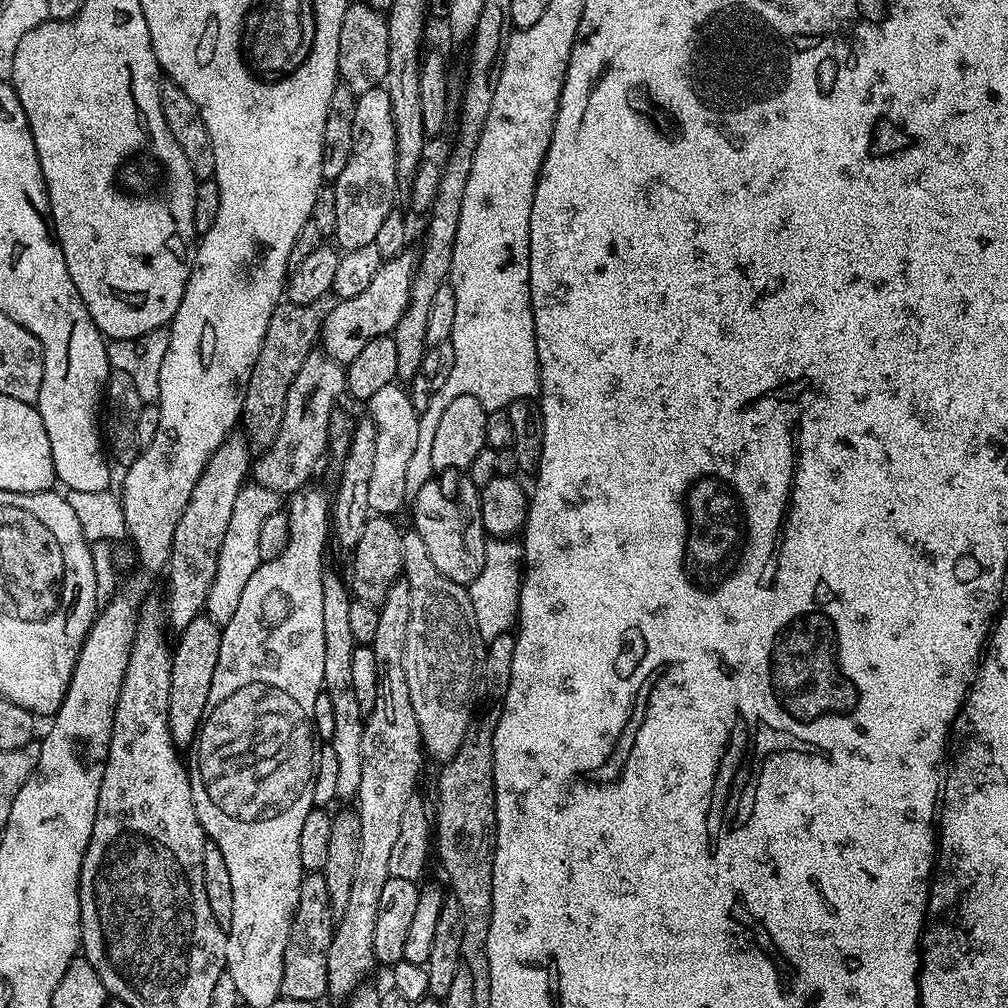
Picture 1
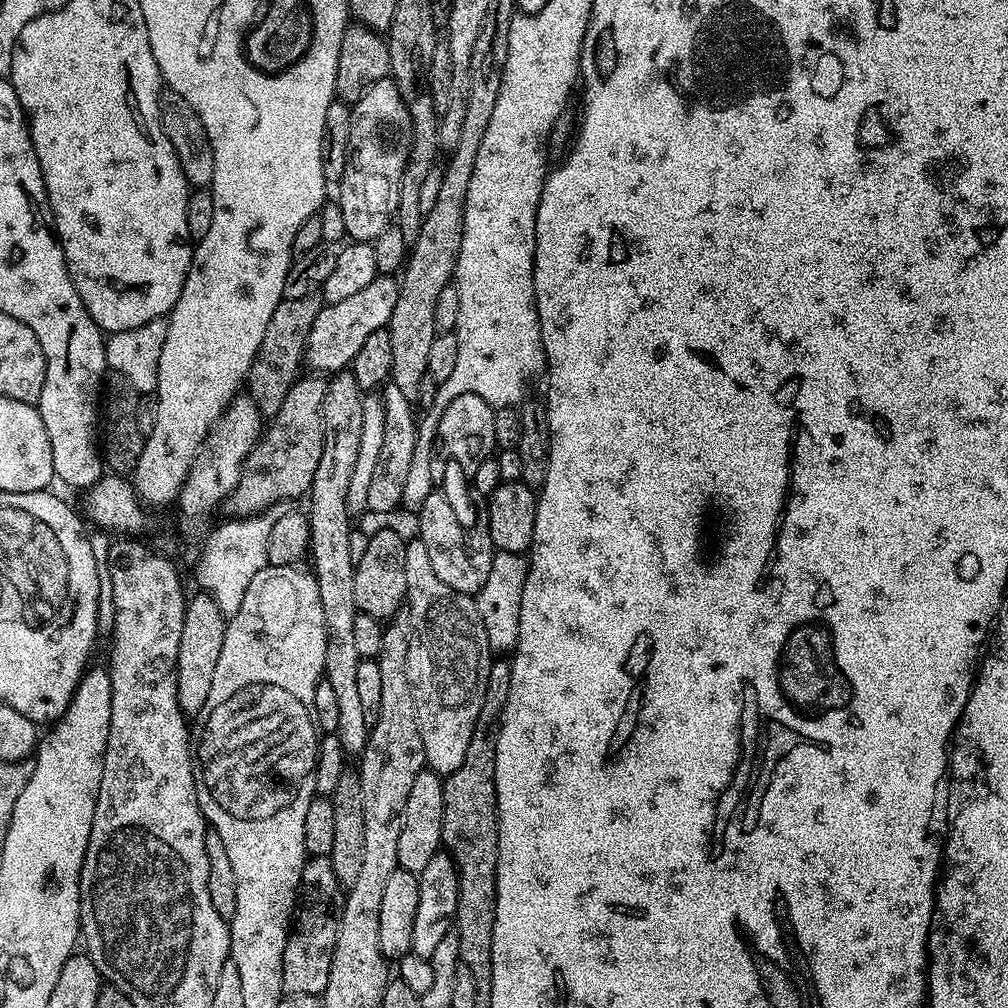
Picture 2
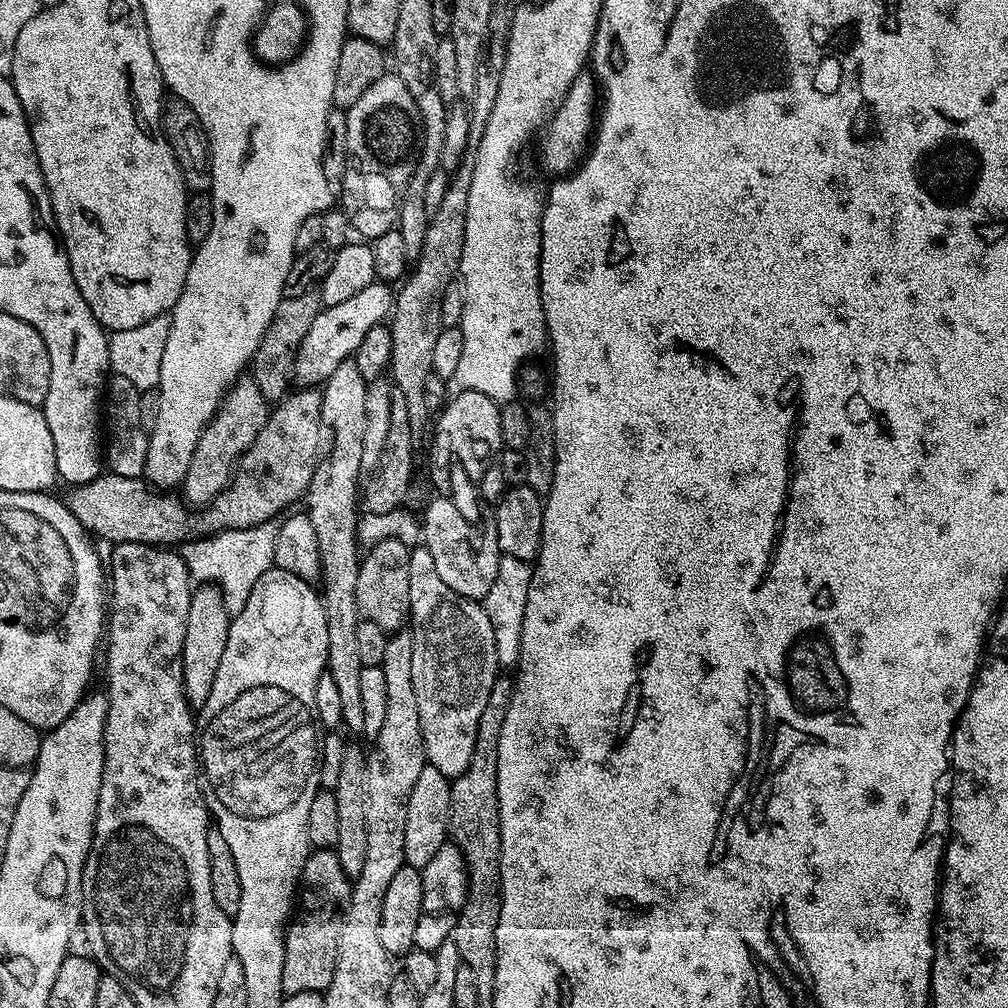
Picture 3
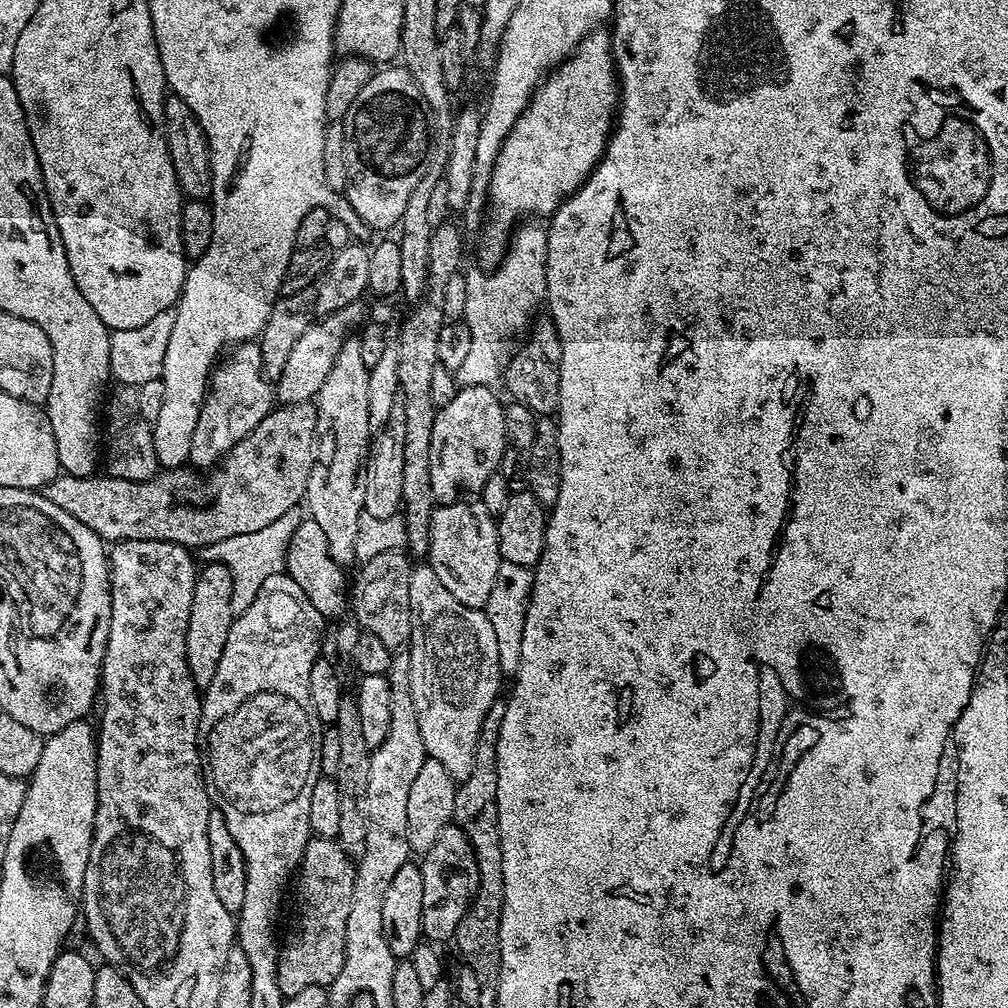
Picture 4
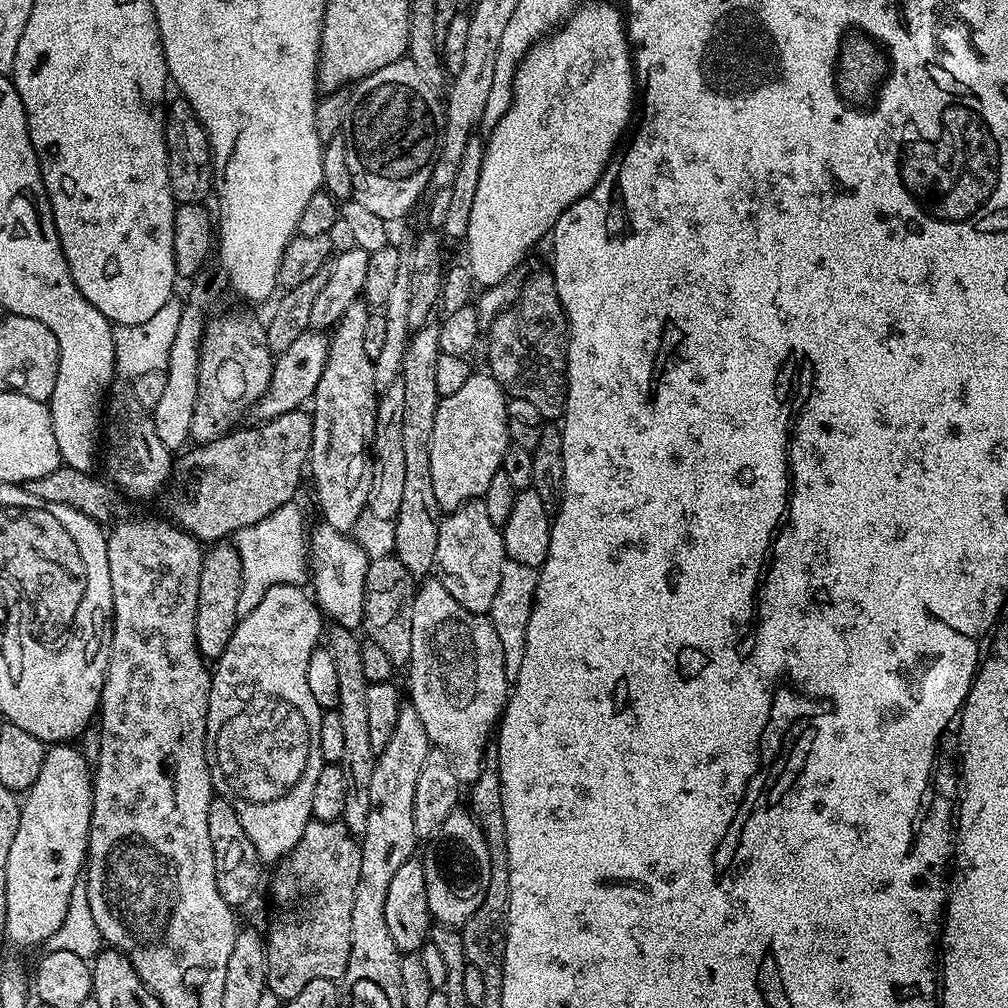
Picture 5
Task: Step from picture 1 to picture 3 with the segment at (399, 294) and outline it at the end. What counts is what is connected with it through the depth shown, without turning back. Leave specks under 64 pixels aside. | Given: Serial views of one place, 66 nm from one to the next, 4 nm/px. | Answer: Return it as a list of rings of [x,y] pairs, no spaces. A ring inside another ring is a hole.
[[[373,282],[366,286],[366,290],[354,294],[354,298],[341,302],[339,306],[321,307],[306,334],[308,344],[300,344],[300,349],[296,351],[296,360],[292,363],[292,380],[300,383],[299,387],[304,390],[323,385],[330,374],[334,374],[334,370],[338,370],[338,366],[355,354],[358,346],[362,346],[362,338],[366,338],[370,326],[381,323],[393,311],[393,305],[393,289],[387,283]]]

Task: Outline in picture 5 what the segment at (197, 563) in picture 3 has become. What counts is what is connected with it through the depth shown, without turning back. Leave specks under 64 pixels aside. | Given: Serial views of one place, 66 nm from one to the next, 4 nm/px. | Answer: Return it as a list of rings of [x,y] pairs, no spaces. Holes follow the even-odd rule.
[[[289,502],[275,508],[257,524],[247,524],[235,533],[234,543],[240,551],[242,562],[242,590],[238,594],[237,617],[250,614],[250,610],[254,610],[254,606],[258,606],[258,602],[262,602],[262,598],[274,586],[301,583],[304,558],[306,562],[306,536],[304,540],[304,520],[294,505]]]

